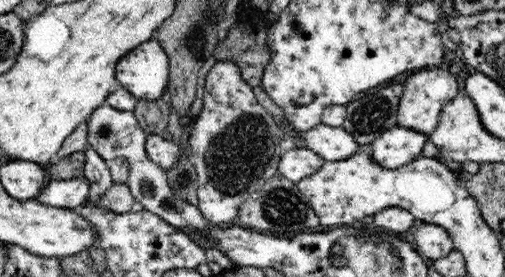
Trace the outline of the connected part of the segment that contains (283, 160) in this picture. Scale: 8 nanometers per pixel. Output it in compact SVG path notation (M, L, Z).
M308 148L287 151L278 161L278 173L296 184L313 175L325 161Z

